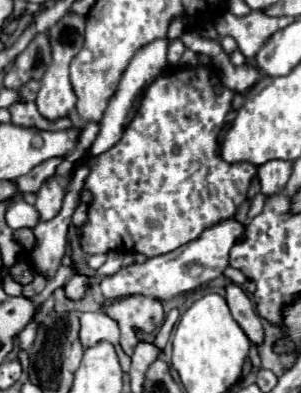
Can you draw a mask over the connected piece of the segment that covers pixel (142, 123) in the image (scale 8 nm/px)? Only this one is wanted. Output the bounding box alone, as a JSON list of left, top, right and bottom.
[79,67,257,257]

